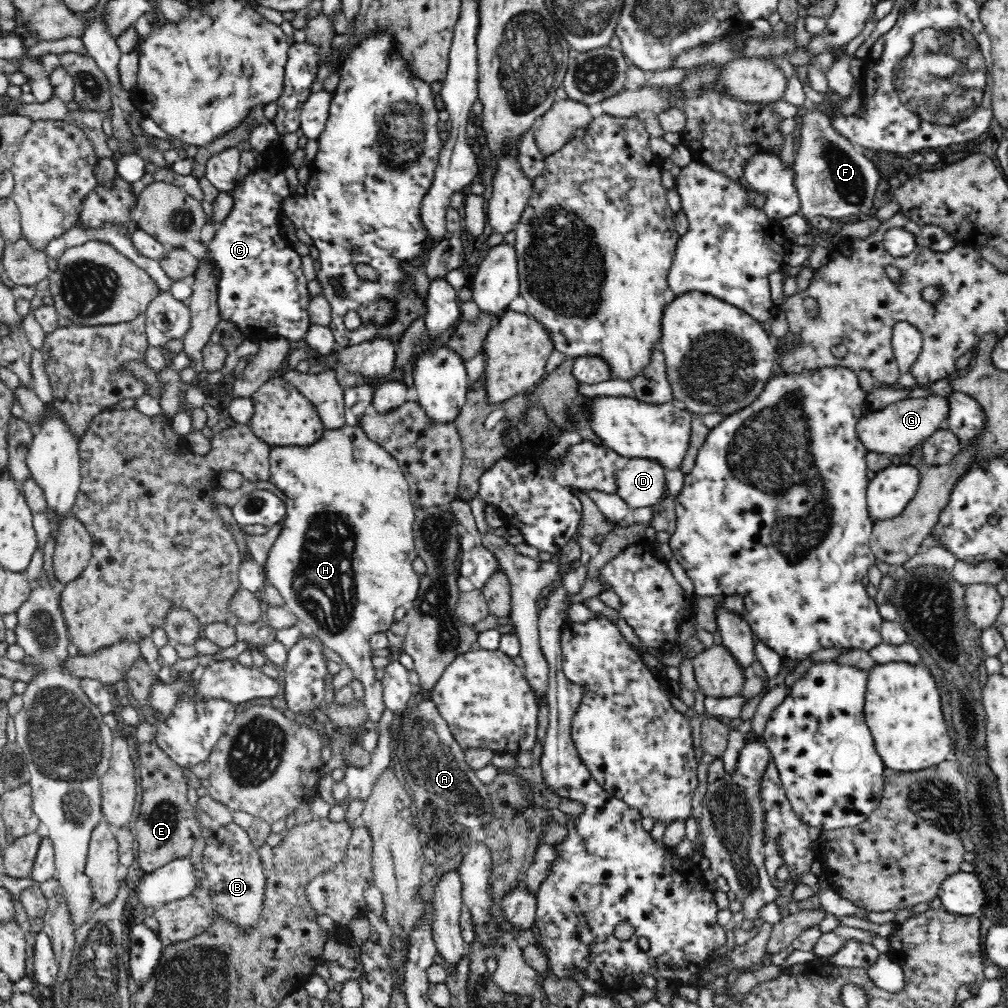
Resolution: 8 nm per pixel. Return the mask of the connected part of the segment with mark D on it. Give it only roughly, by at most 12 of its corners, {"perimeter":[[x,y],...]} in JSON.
{"perimeter":[[631,458],[615,474],[616,495],[633,509],[665,496],[660,463]]}

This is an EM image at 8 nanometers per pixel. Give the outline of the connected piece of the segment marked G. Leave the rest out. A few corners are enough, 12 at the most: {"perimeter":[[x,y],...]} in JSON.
{"perimeter":[[946,397],[867,408],[856,437],[870,452],[906,454],[948,418]]}

